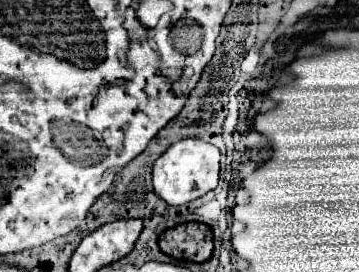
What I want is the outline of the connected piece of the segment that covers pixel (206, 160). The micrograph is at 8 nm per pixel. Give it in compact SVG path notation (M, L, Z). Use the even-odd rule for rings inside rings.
M187 138L171 144L153 164L153 190L169 206L181 206L215 190L219 178L219 150L203 140Z

